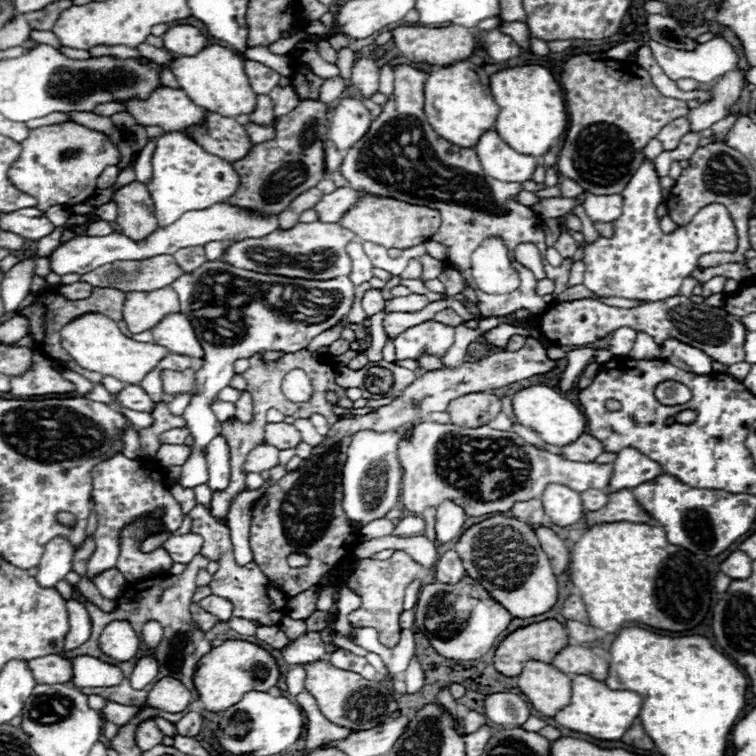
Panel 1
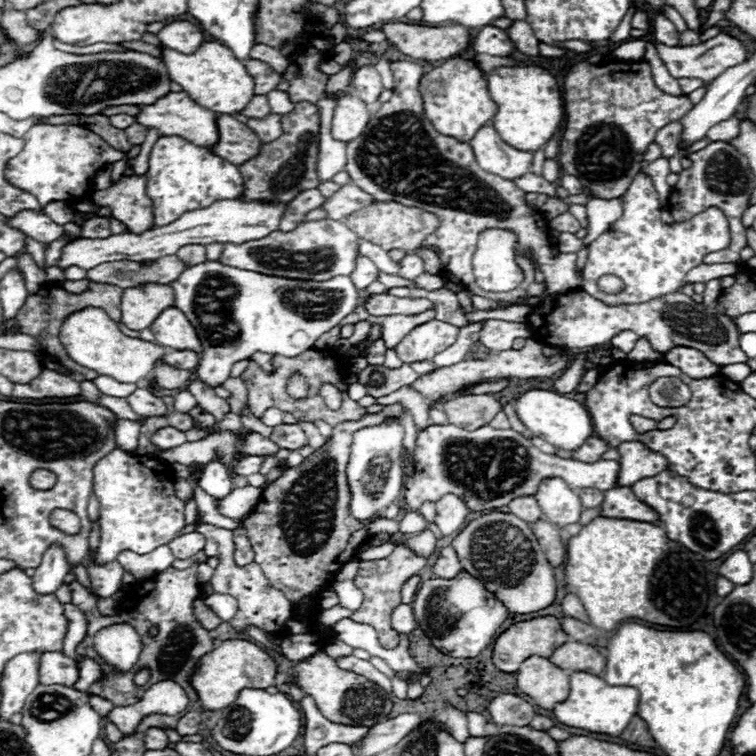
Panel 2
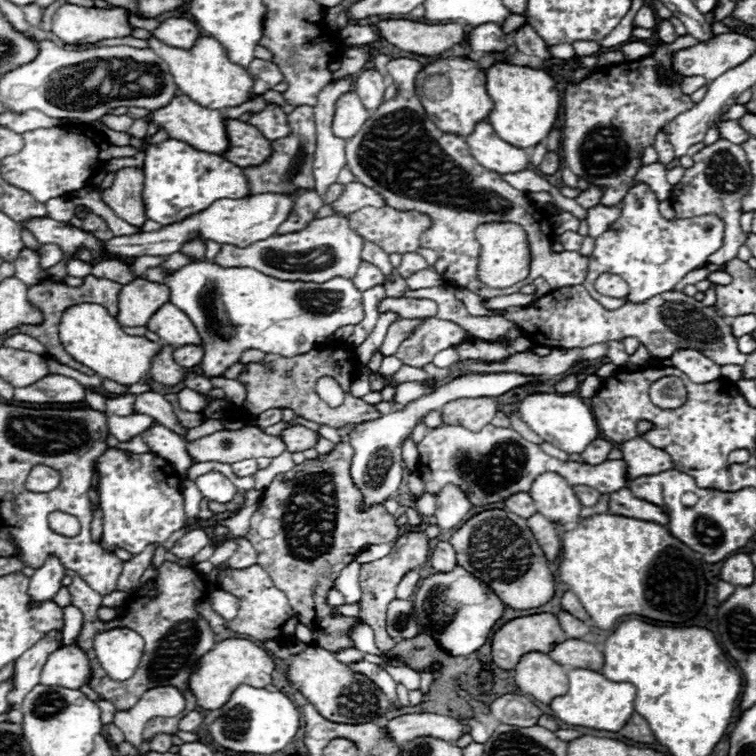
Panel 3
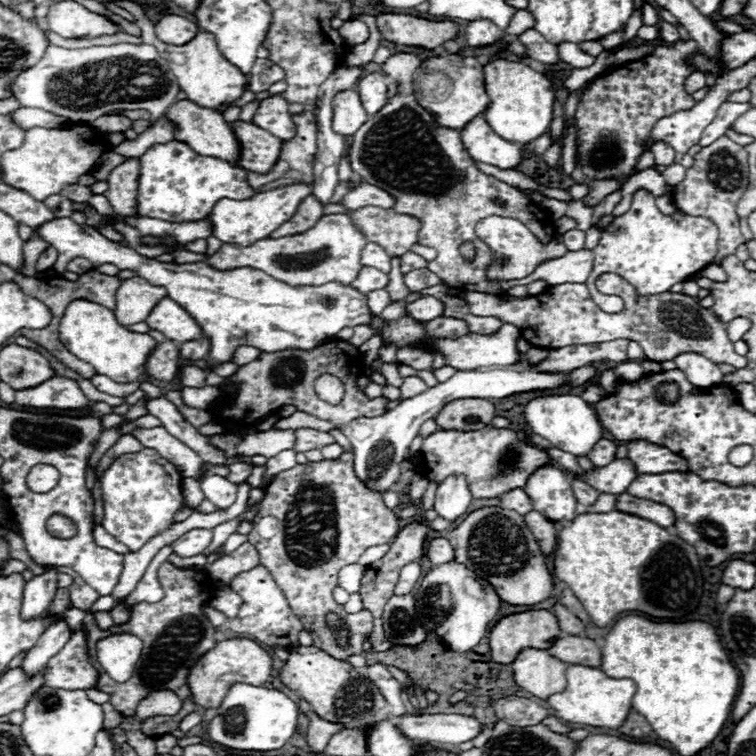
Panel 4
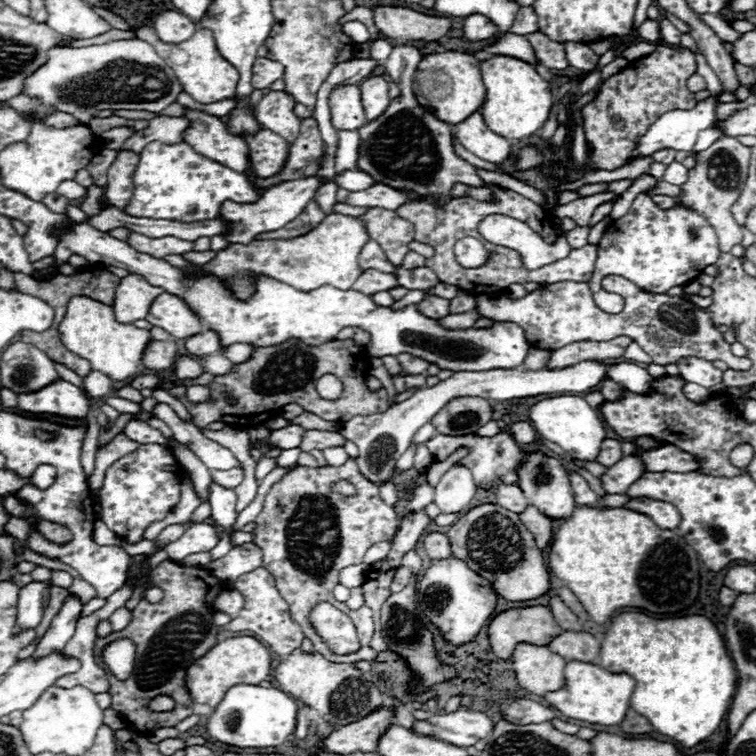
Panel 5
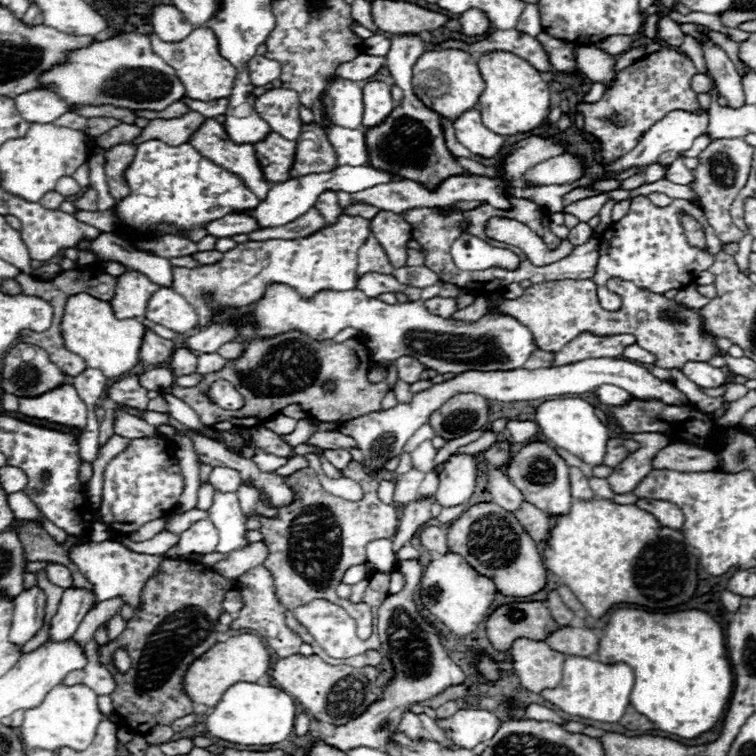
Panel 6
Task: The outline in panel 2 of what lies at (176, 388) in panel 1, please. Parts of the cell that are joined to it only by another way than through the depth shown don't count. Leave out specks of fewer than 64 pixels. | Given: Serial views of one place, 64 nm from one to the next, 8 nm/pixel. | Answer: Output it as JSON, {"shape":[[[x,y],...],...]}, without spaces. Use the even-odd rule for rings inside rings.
{"shape":[[[162,360],[156,362],[156,366],[154,366],[152,372],[154,372],[154,378],[156,378],[158,386],[168,388],[168,390],[174,390],[174,388],[182,390],[192,380],[192,372],[184,372],[184,370],[172,368],[170,364],[164,364]]]}

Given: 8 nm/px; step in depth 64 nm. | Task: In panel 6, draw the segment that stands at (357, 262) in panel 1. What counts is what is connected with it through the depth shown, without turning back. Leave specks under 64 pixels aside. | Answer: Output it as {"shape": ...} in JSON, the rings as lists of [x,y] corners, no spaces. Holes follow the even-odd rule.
{"shape":[[[368,274],[368,276],[362,276],[356,284],[358,290],[362,290],[366,296],[380,296],[384,292],[404,292],[406,296],[410,296],[410,300],[418,300],[420,298],[420,288],[410,288],[410,286],[404,286],[400,284],[394,276],[384,276],[384,274]]]}

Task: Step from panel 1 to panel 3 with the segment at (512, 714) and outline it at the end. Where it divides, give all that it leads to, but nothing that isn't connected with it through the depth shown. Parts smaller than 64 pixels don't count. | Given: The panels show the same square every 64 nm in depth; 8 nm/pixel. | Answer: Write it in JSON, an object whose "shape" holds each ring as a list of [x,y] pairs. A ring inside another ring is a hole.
{"shape":[[[504,694],[500,698],[496,698],[490,704],[490,712],[498,722],[510,724],[510,726],[534,726],[538,722],[538,718],[542,716],[542,710],[530,702],[524,696],[518,694]]]}

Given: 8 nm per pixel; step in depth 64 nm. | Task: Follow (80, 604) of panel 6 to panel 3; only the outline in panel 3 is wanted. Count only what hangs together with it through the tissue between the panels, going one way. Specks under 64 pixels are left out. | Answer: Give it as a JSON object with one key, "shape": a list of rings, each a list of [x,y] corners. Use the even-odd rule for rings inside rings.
{"shape":[[[52,630],[46,634],[36,646],[32,646],[28,652],[24,652],[16,660],[16,670],[14,670],[14,690],[10,696],[10,704],[14,708],[20,708],[24,696],[40,684],[40,672],[44,668],[46,658],[62,648],[62,630]]]}

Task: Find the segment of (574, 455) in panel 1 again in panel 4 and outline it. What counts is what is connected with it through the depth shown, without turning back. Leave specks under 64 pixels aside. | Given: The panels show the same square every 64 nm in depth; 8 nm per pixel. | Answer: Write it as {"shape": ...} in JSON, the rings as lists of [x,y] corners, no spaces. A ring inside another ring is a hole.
{"shape":[[[600,440],[598,444],[596,444],[596,450],[592,450],[590,454],[588,454],[588,458],[592,460],[592,464],[594,466],[606,466],[606,464],[610,464],[612,460],[616,460],[616,448],[618,448],[618,444],[614,442],[614,440]]]}

